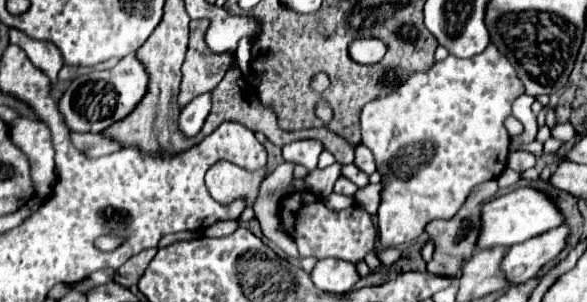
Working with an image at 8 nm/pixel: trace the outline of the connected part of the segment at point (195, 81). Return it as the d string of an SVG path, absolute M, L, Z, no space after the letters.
M193 20L189 32L189 50L183 62L183 80L179 92L179 106L187 106L191 98L211 92L235 64L235 54L213 54L205 44L205 30L209 20Z

